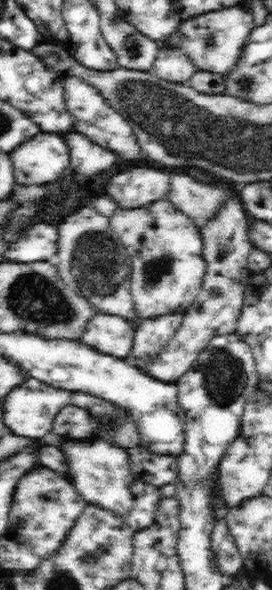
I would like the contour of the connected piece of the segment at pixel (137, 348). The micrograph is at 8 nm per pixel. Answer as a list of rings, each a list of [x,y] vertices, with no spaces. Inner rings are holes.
[[[173,310],[159,316],[147,316],[136,326],[133,354],[129,357],[149,357],[159,353],[165,342],[179,330],[185,310]]]

